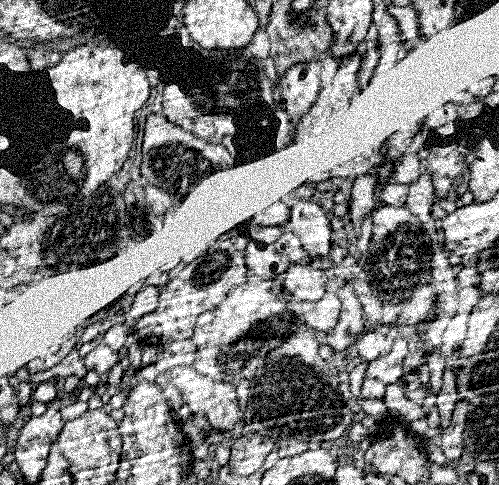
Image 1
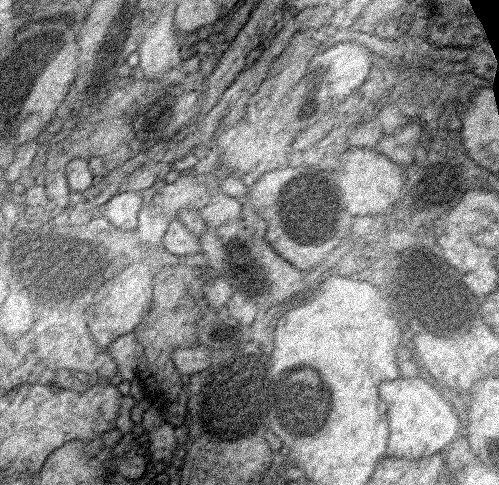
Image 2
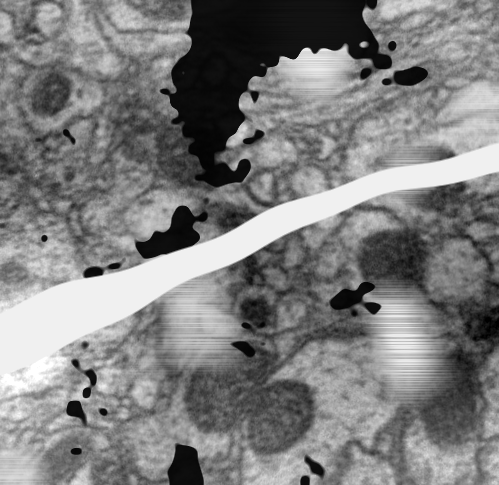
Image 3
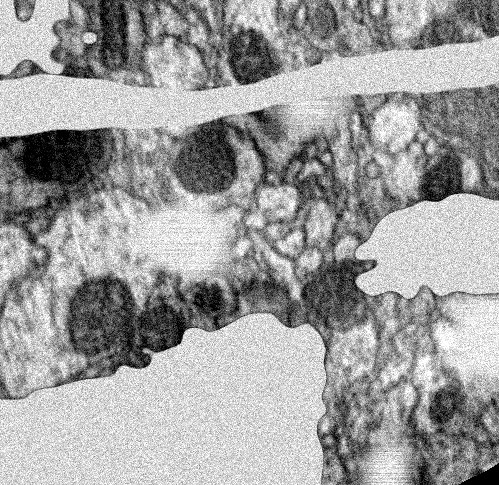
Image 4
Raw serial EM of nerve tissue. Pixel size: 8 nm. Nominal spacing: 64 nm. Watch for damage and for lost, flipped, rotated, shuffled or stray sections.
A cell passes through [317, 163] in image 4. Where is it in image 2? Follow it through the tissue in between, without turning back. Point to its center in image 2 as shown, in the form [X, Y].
[204, 165]

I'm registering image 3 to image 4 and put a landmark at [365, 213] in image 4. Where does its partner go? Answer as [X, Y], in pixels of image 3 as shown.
[265, 104]

